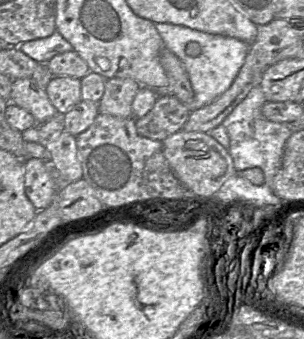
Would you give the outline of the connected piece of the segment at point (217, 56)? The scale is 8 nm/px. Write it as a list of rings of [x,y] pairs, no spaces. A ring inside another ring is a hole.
[[[155,23],[155,27],[164,47],[181,60],[187,71],[194,91],[192,102],[184,104],[190,112],[212,103],[230,88],[244,64],[250,47],[249,44],[236,38],[213,35],[181,25]]]

